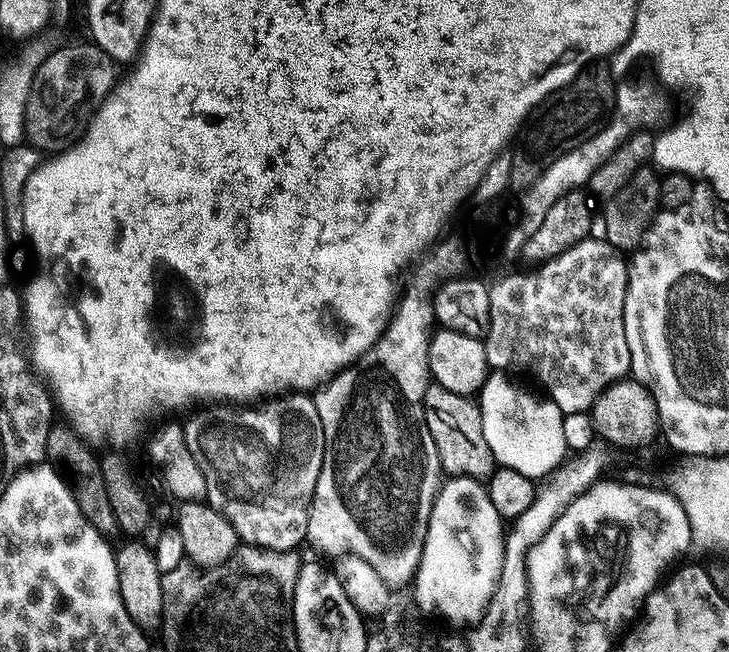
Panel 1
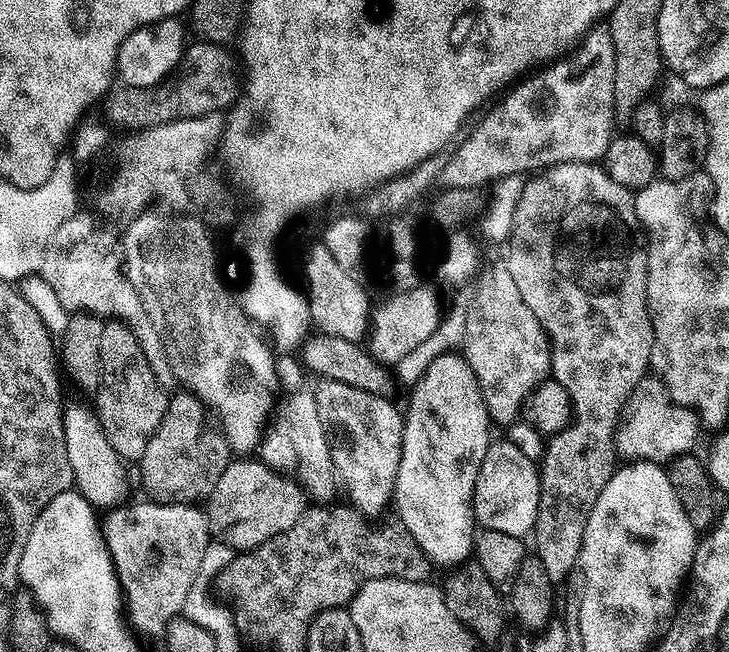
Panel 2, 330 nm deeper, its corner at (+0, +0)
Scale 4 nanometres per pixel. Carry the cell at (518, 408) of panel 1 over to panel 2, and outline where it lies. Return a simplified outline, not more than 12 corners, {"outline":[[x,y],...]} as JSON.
{"outline":[[489,443],[472,506],[481,529],[527,537],[540,473],[518,445]]}

